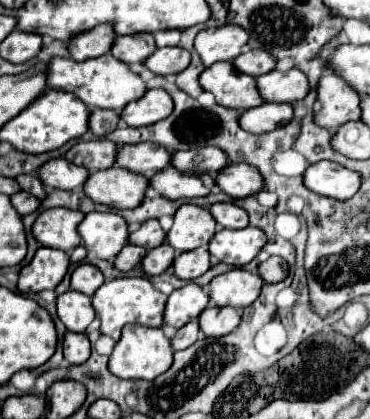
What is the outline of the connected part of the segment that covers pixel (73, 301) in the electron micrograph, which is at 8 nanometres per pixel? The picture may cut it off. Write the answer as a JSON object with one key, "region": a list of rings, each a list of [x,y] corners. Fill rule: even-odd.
{"region":[[[67,291],[57,297],[57,315],[69,331],[83,333],[95,319],[95,309],[91,305],[91,297],[77,291]]]}

